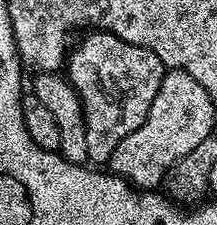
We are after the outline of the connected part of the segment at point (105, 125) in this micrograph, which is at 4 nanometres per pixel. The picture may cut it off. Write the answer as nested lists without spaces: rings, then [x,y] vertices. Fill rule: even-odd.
[[[90,29],[82,37],[79,43],[77,40],[73,44],[64,71],[84,109],[88,160],[94,165],[106,165],[112,153],[116,153],[116,145],[120,145],[128,133],[136,133],[136,129],[146,123],[148,109],[152,109],[152,101],[156,101],[160,89],[164,68],[156,53],[132,45],[111,31]]]

